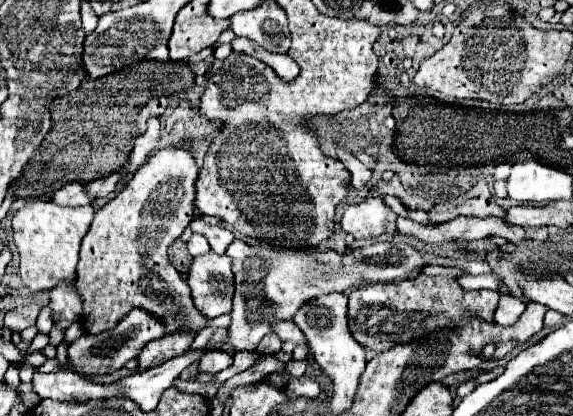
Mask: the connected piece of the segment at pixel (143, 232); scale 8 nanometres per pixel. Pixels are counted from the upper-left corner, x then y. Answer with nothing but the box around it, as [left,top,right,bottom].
[78,138,206,334]

